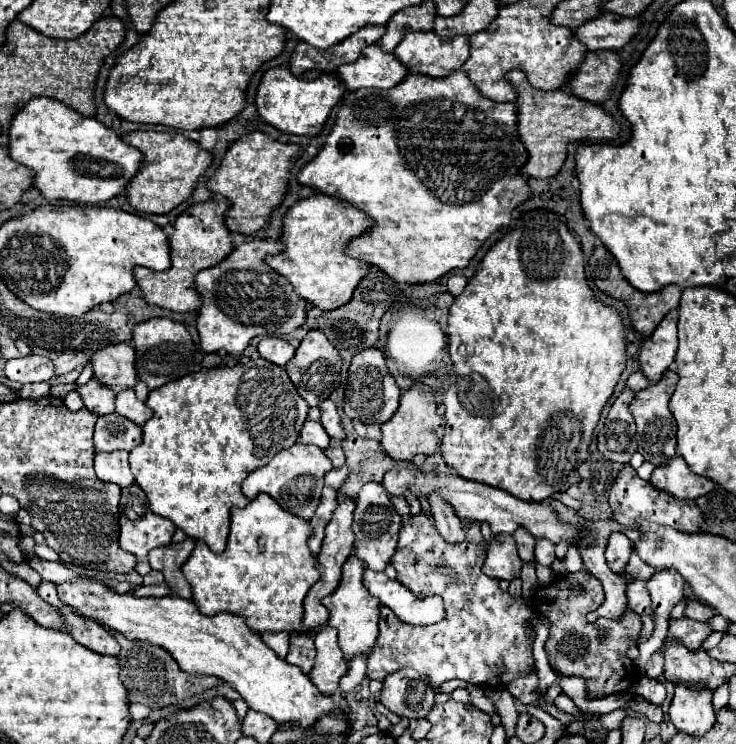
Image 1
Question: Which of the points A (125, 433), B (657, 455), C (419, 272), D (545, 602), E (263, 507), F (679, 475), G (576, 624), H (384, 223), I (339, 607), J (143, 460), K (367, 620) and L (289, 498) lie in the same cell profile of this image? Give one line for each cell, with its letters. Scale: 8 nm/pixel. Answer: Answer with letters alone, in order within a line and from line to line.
A
B
C H
D G
E
F
I K
J
L

